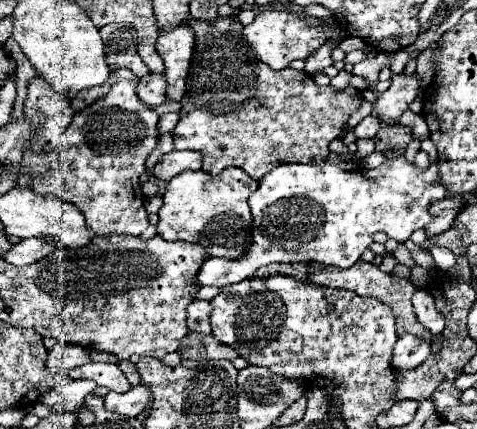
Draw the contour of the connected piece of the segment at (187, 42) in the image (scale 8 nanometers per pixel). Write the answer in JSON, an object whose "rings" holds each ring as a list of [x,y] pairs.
{"rings":[[[188,22],[166,32],[160,30],[156,50],[166,66],[168,80],[168,98],[182,100],[188,76],[188,64],[192,62],[192,52],[196,48],[196,34]]]}

